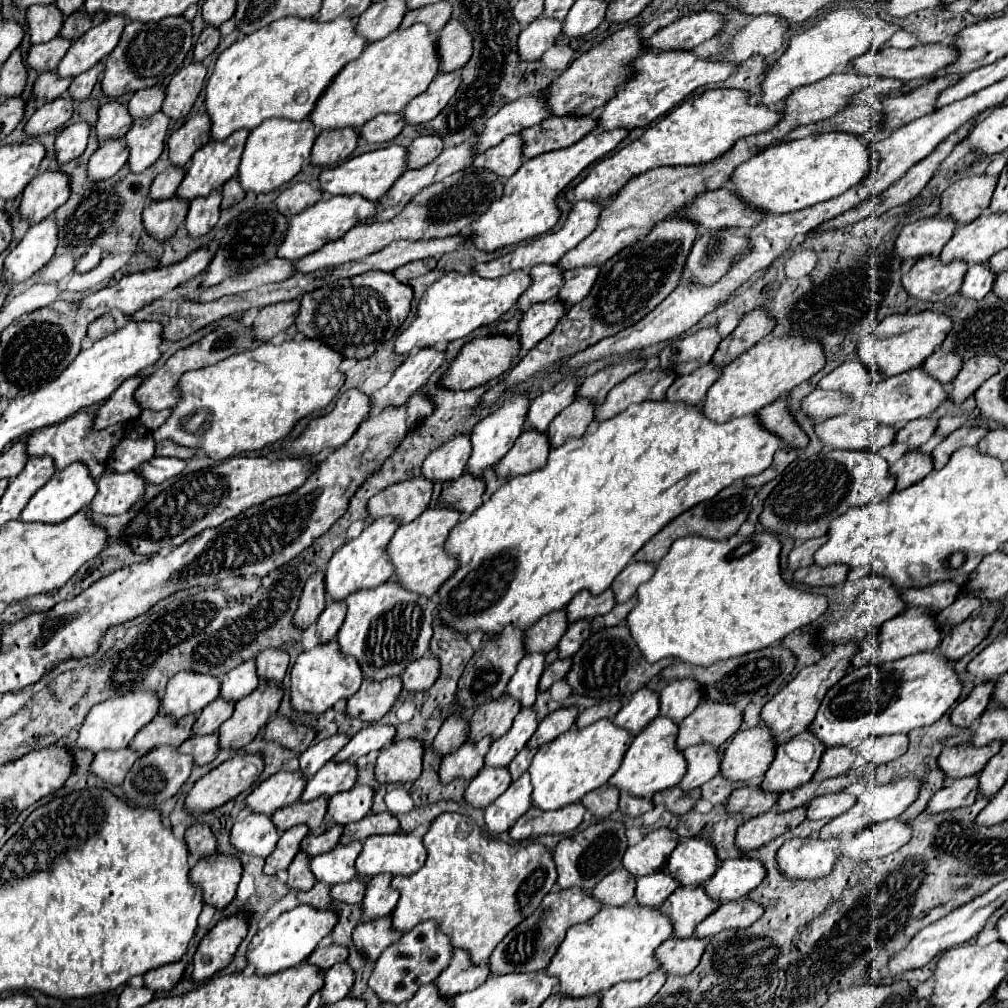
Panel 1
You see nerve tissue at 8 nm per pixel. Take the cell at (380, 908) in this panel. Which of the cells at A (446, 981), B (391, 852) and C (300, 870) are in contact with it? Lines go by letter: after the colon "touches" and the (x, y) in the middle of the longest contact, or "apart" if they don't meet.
A: apart
B: touches (379, 874)
C: apart

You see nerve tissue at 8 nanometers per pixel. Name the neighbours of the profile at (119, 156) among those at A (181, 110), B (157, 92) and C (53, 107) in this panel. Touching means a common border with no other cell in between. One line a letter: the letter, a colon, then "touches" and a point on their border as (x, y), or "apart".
A: apart
B: apart
C: apart

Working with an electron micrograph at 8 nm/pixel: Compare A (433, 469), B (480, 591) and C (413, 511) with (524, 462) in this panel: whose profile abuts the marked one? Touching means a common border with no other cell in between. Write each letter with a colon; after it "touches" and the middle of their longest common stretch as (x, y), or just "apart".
A: apart
B: touches (532, 470)
C: apart

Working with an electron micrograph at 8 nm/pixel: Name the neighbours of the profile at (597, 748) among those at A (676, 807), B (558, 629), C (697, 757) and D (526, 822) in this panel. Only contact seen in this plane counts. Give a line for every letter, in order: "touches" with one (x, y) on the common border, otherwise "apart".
A: apart
B: apart
C: apart
D: touches (555, 808)

